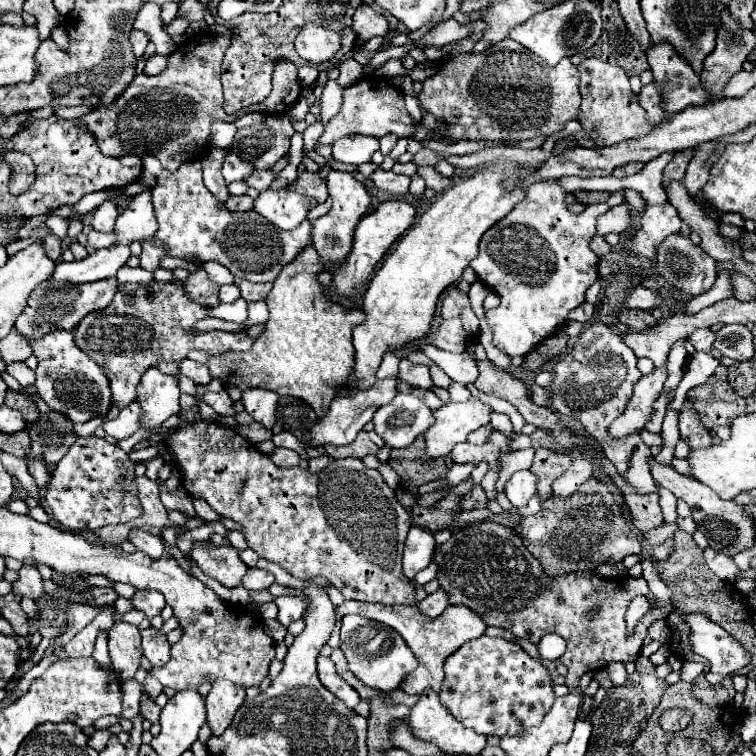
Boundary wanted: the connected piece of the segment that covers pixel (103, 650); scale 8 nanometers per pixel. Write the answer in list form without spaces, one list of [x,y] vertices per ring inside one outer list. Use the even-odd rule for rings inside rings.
[[[100,629],[100,631],[98,631],[98,639],[96,639],[96,649],[94,649],[92,657],[98,659],[98,663],[100,663],[102,667],[112,667],[112,665],[110,665],[110,657],[108,657],[108,645],[106,645],[106,639],[108,639],[106,629]]]

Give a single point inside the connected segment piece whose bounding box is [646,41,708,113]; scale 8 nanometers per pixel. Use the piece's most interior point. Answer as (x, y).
(682, 88)

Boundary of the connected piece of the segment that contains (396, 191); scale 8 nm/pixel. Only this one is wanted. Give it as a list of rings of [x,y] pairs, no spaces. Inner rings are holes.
[[[376,169],[370,177],[374,181],[374,185],[390,195],[406,195],[408,193],[408,185],[410,185],[410,177],[406,175],[396,175],[394,171],[384,171],[384,169]]]

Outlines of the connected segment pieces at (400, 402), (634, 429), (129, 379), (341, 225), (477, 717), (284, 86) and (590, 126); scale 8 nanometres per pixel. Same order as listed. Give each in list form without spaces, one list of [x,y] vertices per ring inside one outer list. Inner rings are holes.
[[[398,393],[396,399],[378,407],[374,415],[374,431],[390,447],[408,447],[434,423],[432,411],[422,399],[410,393]]]
[[[654,369],[654,373],[642,377],[632,393],[632,399],[628,401],[628,407],[612,427],[608,427],[610,439],[620,439],[630,433],[640,433],[648,419],[654,413],[654,403],[662,393],[666,381],[666,369]]]
[[[154,281],[150,291],[154,293],[152,301],[150,299],[140,299],[138,303],[128,303],[124,295],[116,295],[114,301],[104,309],[104,311],[92,311],[92,315],[86,315],[82,319],[84,325],[84,351],[100,363],[100,367],[106,371],[106,377],[110,379],[112,387],[112,403],[124,409],[136,399],[136,387],[140,383],[140,377],[144,371],[160,361],[176,361],[180,363],[188,351],[192,349],[204,349],[210,355],[220,355],[226,351],[248,351],[252,347],[252,339],[244,335],[244,331],[236,333],[226,333],[226,331],[204,331],[204,333],[194,333],[194,325],[206,317],[206,307],[198,305],[194,299],[188,299],[186,291],[178,283],[160,283]]]
[[[330,171],[328,173],[328,193],[332,197],[332,207],[330,211],[324,215],[324,217],[318,217],[314,221],[314,229],[312,229],[312,243],[314,243],[314,249],[318,251],[318,255],[324,259],[324,261],[332,261],[332,263],[338,263],[342,261],[348,251],[350,251],[350,245],[352,245],[352,233],[354,233],[354,227],[356,223],[366,215],[366,209],[370,205],[370,195],[364,187],[362,181],[358,181],[352,173],[348,171]]]
[[[482,635],[480,639],[464,643],[460,651],[446,659],[444,671],[446,679],[438,693],[440,701],[464,727],[482,735],[504,737],[534,727],[556,699],[546,667],[506,639]]]
[[[280,59],[280,61],[276,61],[276,69],[272,73],[272,93],[262,103],[246,107],[244,111],[280,115],[282,107],[296,103],[300,93],[302,93],[302,85],[298,81],[298,65],[294,65],[288,59]]]
[[[584,59],[578,65],[580,73],[580,125],[586,131],[590,139],[594,139],[598,145],[616,145],[624,139],[636,139],[640,135],[648,135],[652,131],[652,123],[646,121],[644,109],[638,103],[638,95],[632,93],[628,75],[622,67],[614,63],[606,63],[600,59]]]

